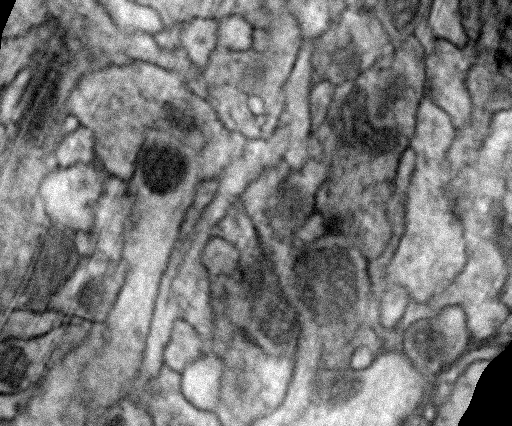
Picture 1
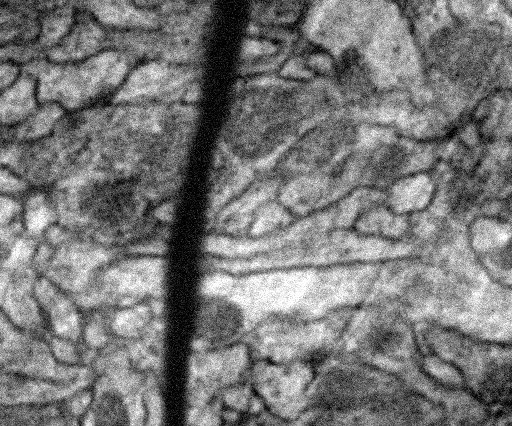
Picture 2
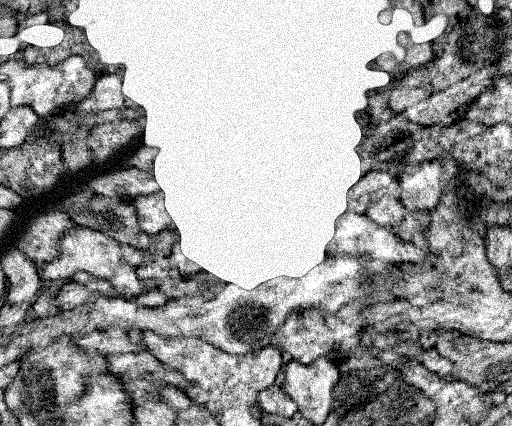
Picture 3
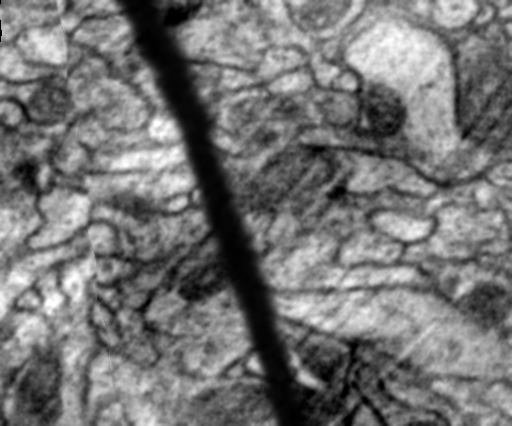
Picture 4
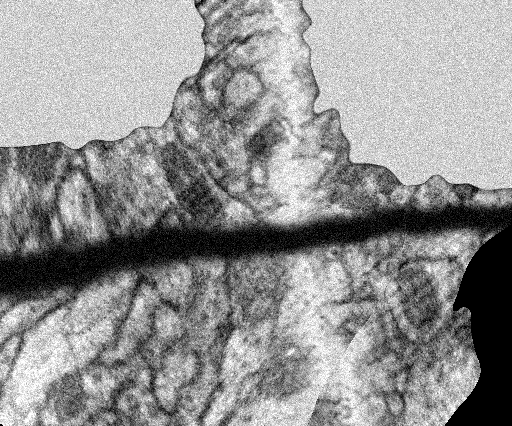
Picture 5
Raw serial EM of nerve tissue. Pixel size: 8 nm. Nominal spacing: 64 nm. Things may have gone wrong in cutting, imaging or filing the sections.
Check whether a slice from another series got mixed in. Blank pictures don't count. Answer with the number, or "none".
none

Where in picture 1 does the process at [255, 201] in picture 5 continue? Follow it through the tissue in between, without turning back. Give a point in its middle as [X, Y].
[267, 124]

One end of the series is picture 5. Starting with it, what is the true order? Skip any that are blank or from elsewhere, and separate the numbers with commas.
5, 4, 1, 2, 3

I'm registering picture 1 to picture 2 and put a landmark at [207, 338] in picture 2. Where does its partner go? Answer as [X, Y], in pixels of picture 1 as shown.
[150, 149]

